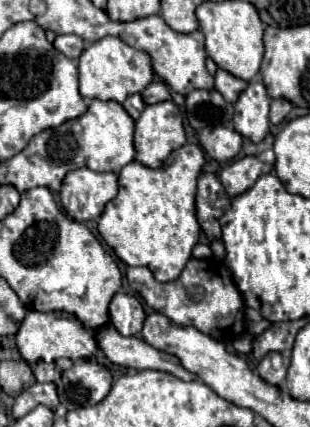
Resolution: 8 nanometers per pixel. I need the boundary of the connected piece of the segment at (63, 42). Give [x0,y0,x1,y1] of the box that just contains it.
[53,34,85,60]

